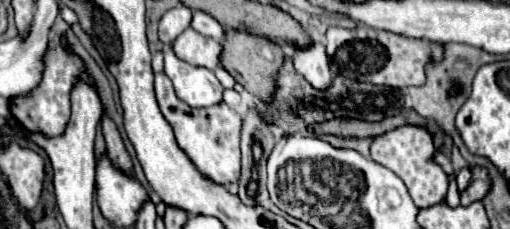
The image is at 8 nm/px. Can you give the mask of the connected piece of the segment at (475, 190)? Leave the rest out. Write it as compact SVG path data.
M473 168L473 180L469 188L461 194L461 204L471 204L475 200L481 200L489 190L489 178L485 168Z

